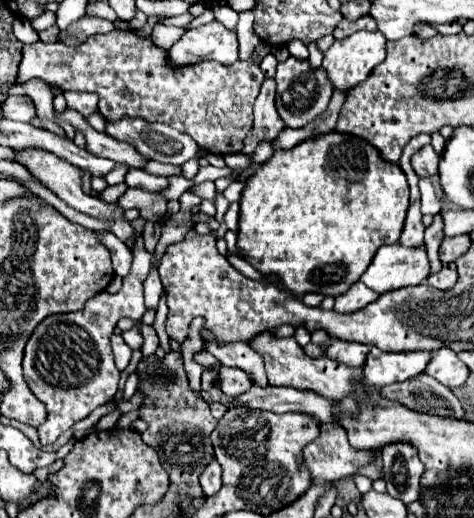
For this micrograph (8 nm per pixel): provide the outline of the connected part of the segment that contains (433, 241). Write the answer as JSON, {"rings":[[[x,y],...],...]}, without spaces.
{"rings":[[[436,214],[434,216],[434,222],[432,222],[432,226],[430,228],[426,228],[426,248],[428,248],[428,258],[430,258],[430,272],[434,274],[434,272],[440,272],[440,268],[442,268],[442,264],[440,264],[440,260],[438,260],[438,246],[440,246],[440,242],[444,240],[444,236],[442,236],[442,232],[438,232],[438,226],[442,226],[442,218],[440,218],[440,214]]]}

